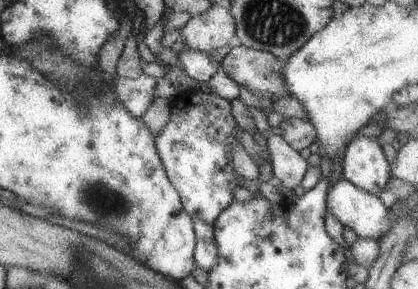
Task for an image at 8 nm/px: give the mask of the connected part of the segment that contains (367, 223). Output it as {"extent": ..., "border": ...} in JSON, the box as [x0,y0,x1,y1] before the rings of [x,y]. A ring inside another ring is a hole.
{"extent":[326,178,392,240],"border":[[[340,178],[334,186],[327,190],[326,199],[327,212],[334,218],[338,218],[343,226],[349,226],[356,232],[358,237],[378,240],[391,227],[392,221],[388,220],[389,208],[374,196],[344,178]]]}

